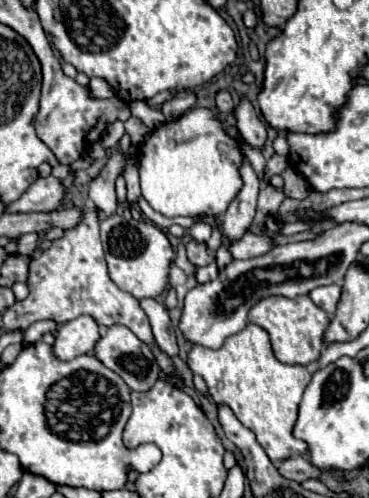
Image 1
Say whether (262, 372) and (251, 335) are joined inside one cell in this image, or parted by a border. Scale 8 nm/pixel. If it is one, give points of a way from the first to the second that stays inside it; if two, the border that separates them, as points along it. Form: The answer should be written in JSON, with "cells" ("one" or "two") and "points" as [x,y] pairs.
{"cells":"one","points":[[265,372]]}

